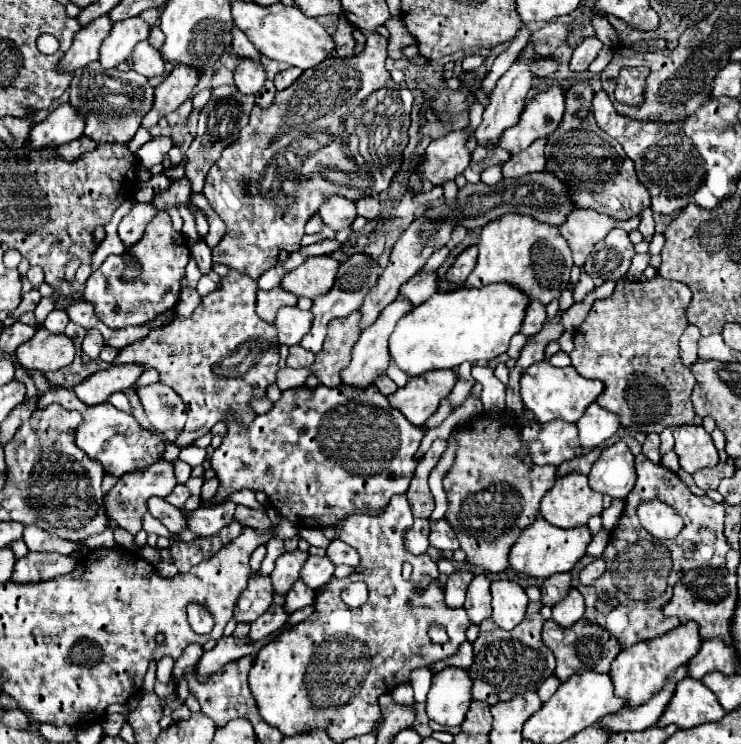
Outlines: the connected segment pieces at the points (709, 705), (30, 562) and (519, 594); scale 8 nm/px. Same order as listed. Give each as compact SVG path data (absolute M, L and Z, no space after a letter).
M683 678L655 726L677 724L679 728L693 728L721 720L723 716L725 710L717 702L717 696L701 680Z
M37 552L23 556L15 562L11 582L15 584L39 584L43 580L53 580L55 576L69 574L75 568L75 560L61 554Z
M507 580L493 582L491 596L493 596L491 618L499 628L511 630L525 618L525 608L529 604L529 598L519 584Z

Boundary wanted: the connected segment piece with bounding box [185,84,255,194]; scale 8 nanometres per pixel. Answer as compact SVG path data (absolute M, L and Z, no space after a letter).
M235 84L213 88L211 100L199 112L197 136L185 152L185 178L191 184L191 194L201 194L203 182L205 182L205 176L207 176L211 164L215 164L215 160L219 160L219 154L223 152L223 148L227 144L231 144L231 140L235 140L235 136L239 136L241 128L247 126L247 120L249 120L249 114L251 114L253 106L255 106L255 96L241 94L235 88Z

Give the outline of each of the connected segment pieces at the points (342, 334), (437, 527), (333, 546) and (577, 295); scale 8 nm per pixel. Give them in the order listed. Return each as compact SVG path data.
M359 310L347 318L335 318L329 324L329 334L325 338L323 350L315 356L311 372L321 380L321 384L335 388L341 384L341 370L351 360L351 348L361 336Z
M429 518L431 524L431 532L429 532L429 544L437 550L457 550L459 548L459 540L455 540L455 530L447 524L445 518L441 520L433 520Z
M339 538L331 540L331 544L327 548L327 558L333 560L333 564L347 564L347 566L359 564L359 554L351 546L341 542Z
M583 266L581 267L581 275L579 282L572 289L573 298L575 302L581 302L584 297L595 288L594 282L589 275L587 275Z

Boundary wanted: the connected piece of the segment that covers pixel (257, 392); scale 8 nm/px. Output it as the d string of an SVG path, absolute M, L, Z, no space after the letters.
M231 268L223 284L207 294L189 318L177 316L167 326L151 330L145 340L123 348L113 360L115 364L137 362L143 364L145 370L157 370L159 380L181 396L187 406L183 436L177 440L181 448L205 436L213 424L223 420L223 412L235 410L245 424L249 424L255 416L247 406L249 398L265 396L265 388L275 382L279 370L279 342L275 326L257 316L255 294L257 282Z

